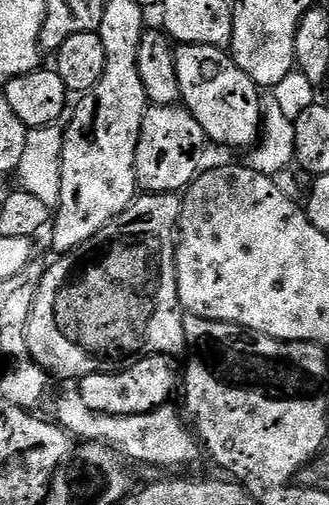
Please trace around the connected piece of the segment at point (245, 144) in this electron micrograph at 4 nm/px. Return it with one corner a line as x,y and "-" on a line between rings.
180,45
175,51
180,103
203,126
206,137
225,148
252,149
263,132
263,96
251,78
239,70
226,49
215,46

